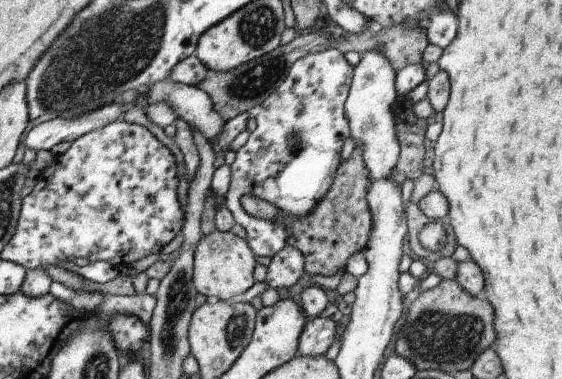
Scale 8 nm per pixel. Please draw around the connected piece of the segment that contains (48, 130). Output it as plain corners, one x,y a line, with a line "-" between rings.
112,101
100,109
94,109
92,113
82,113
80,117
72,119
52,119
34,127
28,131
24,137
24,151
32,149
50,151
54,145
60,142
72,142
84,133
93,131
113,123
120,119
124,114
122,101

